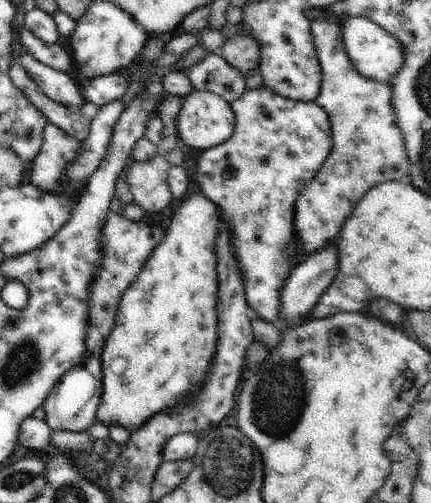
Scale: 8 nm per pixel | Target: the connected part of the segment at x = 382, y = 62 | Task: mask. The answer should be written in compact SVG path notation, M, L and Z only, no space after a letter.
M363 16L347 17L342 26L342 34L347 55L361 76L378 82L390 83L401 70L401 66L405 62L403 46L393 34L389 34L379 24Z

